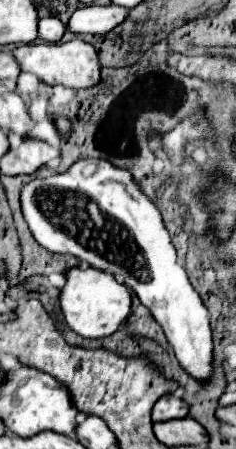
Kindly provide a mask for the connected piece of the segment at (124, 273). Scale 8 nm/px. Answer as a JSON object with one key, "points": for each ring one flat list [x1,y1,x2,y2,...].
{"points":[[82,159,80,163,72,165,72,169,64,175,30,181,22,191,22,213,34,239,44,249,52,253,70,253,100,271,110,269,112,275,116,275,126,287,130,287,138,295,138,299,150,309,152,317,162,325,164,335,182,369,200,383,212,377,214,347,208,309,190,285,184,267,176,261,176,249,162,223,158,207,142,193,128,171,120,171,118,167,112,167,102,159]]}

